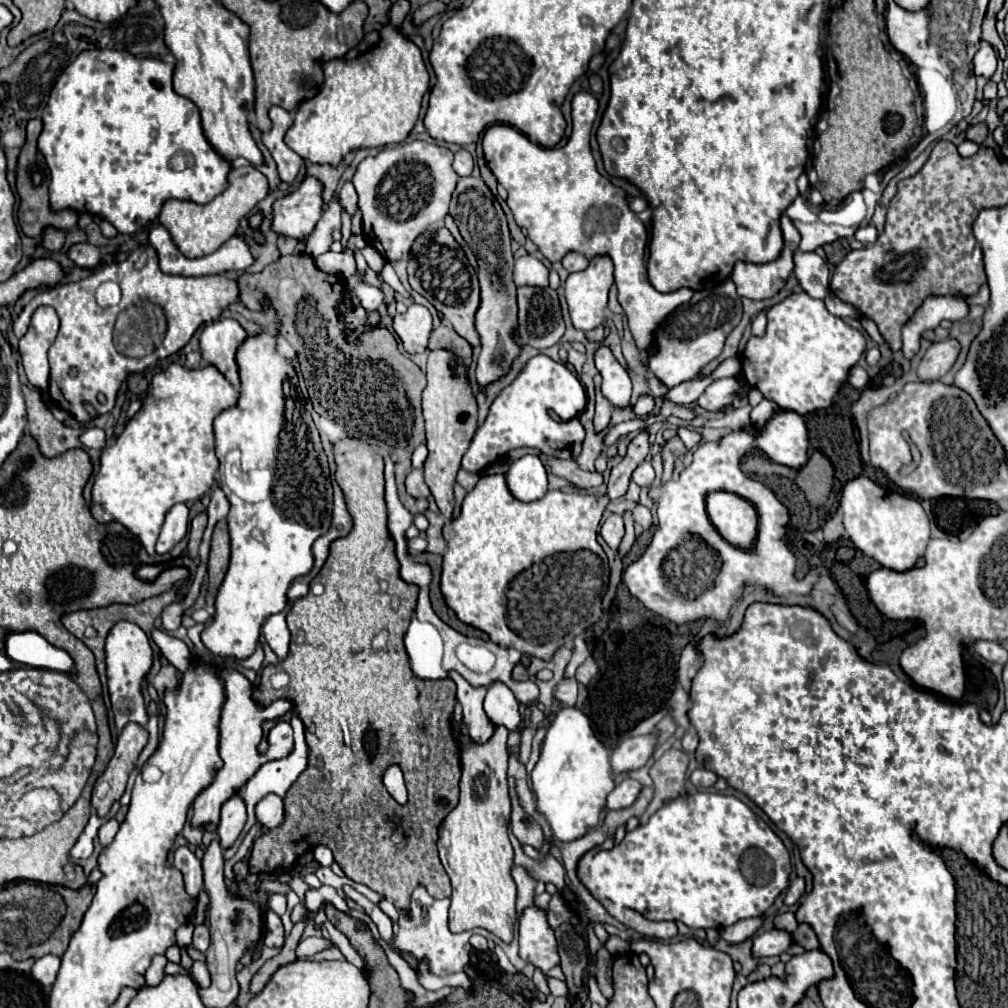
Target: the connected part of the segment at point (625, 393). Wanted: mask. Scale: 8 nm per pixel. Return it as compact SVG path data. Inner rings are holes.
M600 344L594 354L594 364L596 364L596 370L602 374L602 394L614 406L626 406L630 400L632 382L628 378L628 372L614 358L612 350Z

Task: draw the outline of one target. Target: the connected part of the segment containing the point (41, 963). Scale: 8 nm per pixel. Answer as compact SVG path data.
M42 956L34 962L32 966L32 976L42 984L42 986L50 986L54 984L56 980L56 974L58 974L58 968L60 968L60 958L58 956Z

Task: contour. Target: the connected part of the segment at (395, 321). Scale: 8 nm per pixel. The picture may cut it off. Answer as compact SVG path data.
M412 304L404 314L392 318L392 330L408 354L424 352L432 332L432 314L422 304Z

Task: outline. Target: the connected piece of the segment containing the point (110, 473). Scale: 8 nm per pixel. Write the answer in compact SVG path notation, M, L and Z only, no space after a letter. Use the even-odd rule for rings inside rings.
M170 364L164 372L152 378L150 392L156 400L144 402L144 406L134 414L134 418L128 420L124 432L116 438L114 446L102 452L102 464L92 490L92 516L102 524L110 520L120 522L134 536L140 538L142 546L150 556L156 556L154 546L166 512L178 502L200 500L214 484L218 458L214 454L212 422L220 412L236 406L240 394L212 364L196 370L182 368L180 364Z

